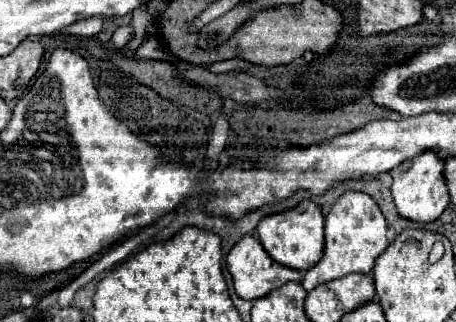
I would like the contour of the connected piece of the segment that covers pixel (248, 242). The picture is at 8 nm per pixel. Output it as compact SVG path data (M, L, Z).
M244 236L228 254L228 270L232 274L232 280L234 280L234 290L240 298L244 300L258 300L262 298L264 294L268 296L272 290L280 288L282 284L286 282L300 282L304 272L300 270L294 270L294 268L286 268L282 264L278 264L276 260L272 260L266 250L262 248L262 244L254 238L254 236Z

